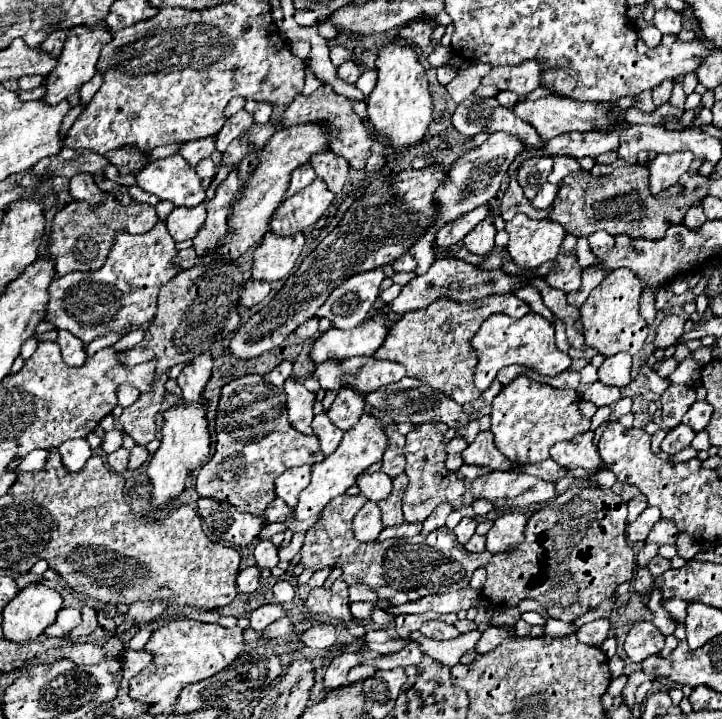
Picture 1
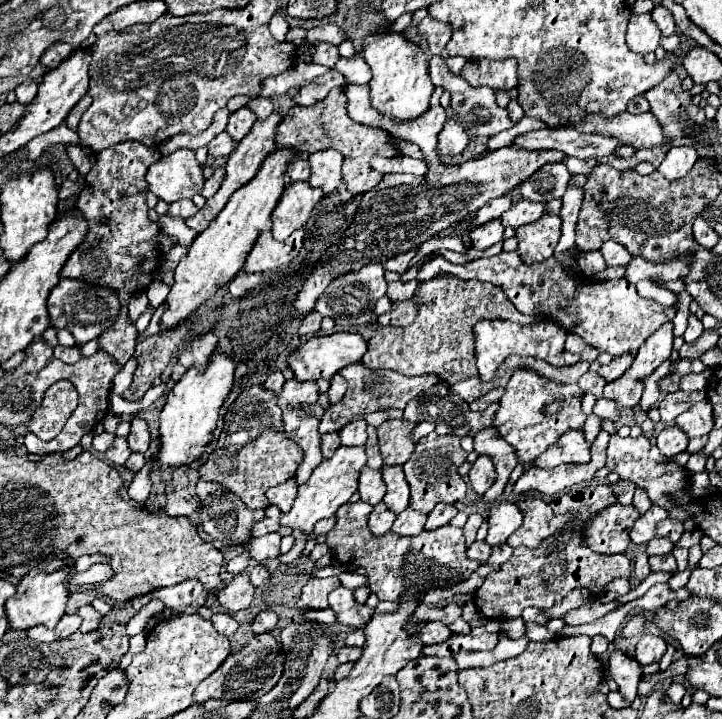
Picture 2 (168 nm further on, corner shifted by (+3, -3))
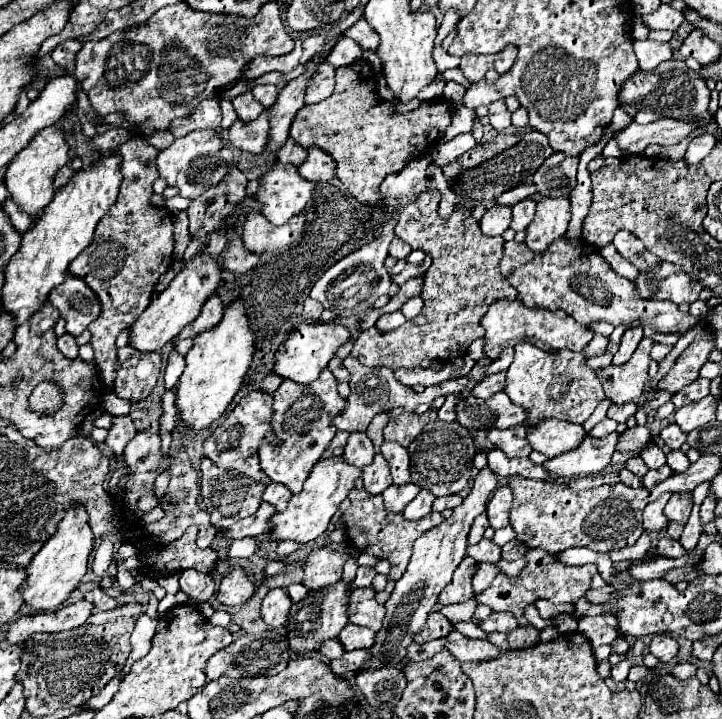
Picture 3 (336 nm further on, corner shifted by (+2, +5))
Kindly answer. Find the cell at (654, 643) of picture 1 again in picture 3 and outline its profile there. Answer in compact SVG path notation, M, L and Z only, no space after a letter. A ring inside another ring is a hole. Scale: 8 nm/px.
M656 634L648 646L648 650L660 660L660 662L670 662L672 658L678 656L678 642L670 634Z

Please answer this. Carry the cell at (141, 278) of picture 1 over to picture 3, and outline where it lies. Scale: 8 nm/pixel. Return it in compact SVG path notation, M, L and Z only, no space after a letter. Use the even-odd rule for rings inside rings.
M66 276L66 280L50 292L50 302L60 310L66 320L66 332L80 336L90 322L100 316L98 296L78 276Z

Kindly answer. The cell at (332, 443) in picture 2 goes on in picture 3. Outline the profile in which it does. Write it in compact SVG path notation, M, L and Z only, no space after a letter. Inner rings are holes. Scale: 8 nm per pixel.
M338 432L338 434L332 438L332 442L330 442L331 449L324 452L320 460L329 456L342 456L342 454L344 454L344 446L346 446L346 440L348 440L348 436L350 436L348 432Z

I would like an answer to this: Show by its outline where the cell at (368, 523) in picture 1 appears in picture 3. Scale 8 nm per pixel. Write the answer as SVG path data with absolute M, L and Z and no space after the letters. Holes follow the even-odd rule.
M402 484L402 486L390 486L388 490L382 492L384 502L386 502L386 510L388 512L400 512L406 508L408 502L412 502L416 498L416 494L420 492L420 488L416 484Z

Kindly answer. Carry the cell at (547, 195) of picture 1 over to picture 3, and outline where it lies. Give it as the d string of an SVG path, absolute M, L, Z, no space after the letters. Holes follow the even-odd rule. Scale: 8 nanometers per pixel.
M532 198L522 200L522 202L518 202L516 206L512 206L512 212L514 212L514 216L512 216L512 224L510 224L510 228L516 230L516 232L518 232L518 230L526 230L528 224L532 222L532 218L534 218L536 202L534 202Z

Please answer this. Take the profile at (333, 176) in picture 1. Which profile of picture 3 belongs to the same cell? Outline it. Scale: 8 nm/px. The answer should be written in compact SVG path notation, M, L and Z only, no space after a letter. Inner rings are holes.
M310 148L308 158L298 166L298 172L302 178L312 182L326 182L336 176L336 164L334 158L320 148Z

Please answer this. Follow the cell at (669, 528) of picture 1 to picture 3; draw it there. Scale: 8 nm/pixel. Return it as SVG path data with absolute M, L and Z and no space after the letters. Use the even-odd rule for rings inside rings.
M672 494L672 498L668 500L668 504L664 508L664 514L672 522L686 524L690 510L692 510L692 496L690 494Z

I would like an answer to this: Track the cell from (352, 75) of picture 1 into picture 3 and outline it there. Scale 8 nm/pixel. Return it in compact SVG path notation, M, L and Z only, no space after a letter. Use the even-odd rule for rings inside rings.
M324 62L318 68L318 76L314 76L306 88L306 104L316 104L326 100L334 90L334 66Z

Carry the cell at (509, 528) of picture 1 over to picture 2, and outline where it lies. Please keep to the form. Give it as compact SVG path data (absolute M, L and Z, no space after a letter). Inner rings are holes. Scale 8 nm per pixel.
M497 502L491 506L489 510L489 534L485 538L485 542L489 546L497 546L497 544L505 544L507 538L521 526L521 510L511 504L511 502Z

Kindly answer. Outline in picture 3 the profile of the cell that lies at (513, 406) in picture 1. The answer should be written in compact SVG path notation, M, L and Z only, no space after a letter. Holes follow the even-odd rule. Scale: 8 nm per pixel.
M518 342L514 350L516 354L508 368L504 392L514 404L528 406L528 426L536 426L546 418L564 418L574 424L584 424L594 408L606 398L596 372L586 366L584 352L546 352L530 342Z

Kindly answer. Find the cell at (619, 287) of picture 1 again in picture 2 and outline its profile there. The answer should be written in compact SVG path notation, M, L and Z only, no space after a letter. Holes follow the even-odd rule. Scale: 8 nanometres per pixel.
M501 252L493 258L477 258L469 264L457 266L449 262L447 272L457 278L477 278L483 282L491 282L501 286L507 298L519 308L523 314L531 316L543 315L553 318L567 332L581 336L589 346L599 352L607 352L611 356L619 356L625 352L637 352L639 346L663 324L675 318L675 308L661 306L653 300L645 300L637 294L635 284L627 278L603 280L603 282L587 282L585 277L576 274L568 275L555 258L549 258L541 264L533 264L535 270L529 274L529 266L519 260L519 252ZM645 306L651 306L651 314L645 312Z

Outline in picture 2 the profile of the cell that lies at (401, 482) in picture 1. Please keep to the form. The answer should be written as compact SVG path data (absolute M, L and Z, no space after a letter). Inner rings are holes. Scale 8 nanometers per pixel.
M383 466L381 468L383 474L383 482L387 484L387 492L383 496L383 502L389 510L393 510L395 514L401 514L407 506L409 506L409 484L405 480L403 468L401 466Z

